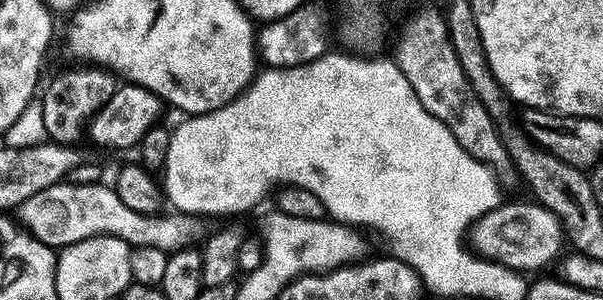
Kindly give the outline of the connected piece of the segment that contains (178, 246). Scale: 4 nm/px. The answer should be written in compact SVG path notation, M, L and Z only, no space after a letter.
M63 182L34 193L17 207L16 216L25 231L40 243L55 250L74 245L94 236L110 236L124 240L130 247L156 247L166 252L181 250L187 245L193 222L181 214L146 215L131 211L118 199L115 189L104 182L74 185Z

